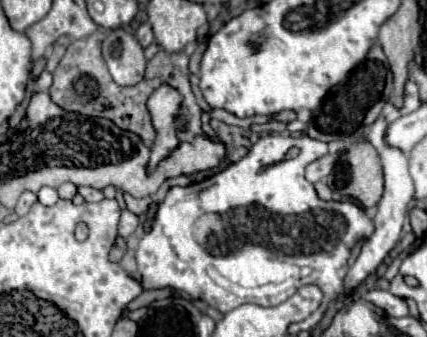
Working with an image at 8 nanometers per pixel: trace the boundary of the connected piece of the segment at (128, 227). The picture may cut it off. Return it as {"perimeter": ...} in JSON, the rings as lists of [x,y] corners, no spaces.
{"perimeter":[[[124,210],[122,212],[122,220],[120,220],[120,228],[118,228],[118,234],[122,238],[128,238],[130,234],[134,234],[134,230],[138,228],[140,224],[140,218],[136,214],[132,214],[130,210]]]}

